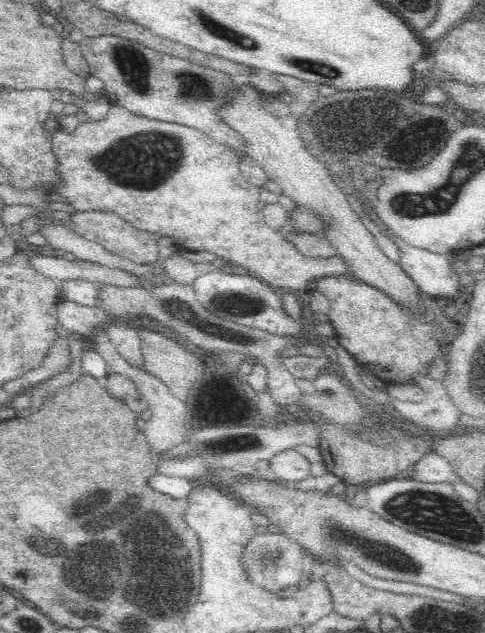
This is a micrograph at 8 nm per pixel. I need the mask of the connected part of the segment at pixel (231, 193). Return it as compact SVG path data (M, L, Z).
M112 106L108 115L104 119L100 119L100 121L88 119L85 122L80 122L71 133L62 132L58 129L58 131L52 135L52 139L50 139L50 148L52 148L52 153L54 153L56 160L58 160L58 172L60 172L60 181L52 187L51 192L62 196L62 198L65 199L64 202L70 205L72 210L76 212L98 210L114 213L134 226L135 229L146 231L150 234L158 233L162 236L174 237L178 249L214 253L218 261L220 261L220 259L232 261L232 263L244 267L244 269L252 274L252 277L257 278L264 284L274 289L282 289L294 295L306 295L308 282L314 282L323 276L348 275L350 271L350 267L347 266L346 260L343 257L338 255L318 259L314 259L310 256L306 257L296 249L290 239L283 238L279 232L272 230L264 220L262 214L263 203L260 199L258 188L248 183L248 180L242 177L241 169L238 169L242 157L229 147L214 141L214 138L197 129L170 121L148 119L147 117L136 115L120 106Z

